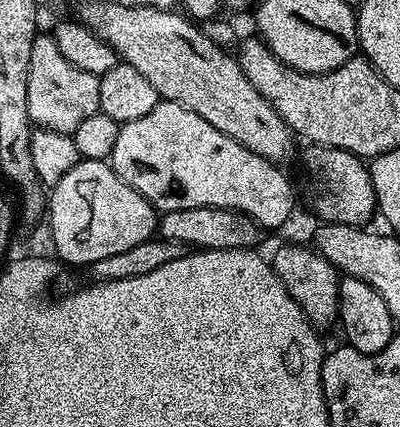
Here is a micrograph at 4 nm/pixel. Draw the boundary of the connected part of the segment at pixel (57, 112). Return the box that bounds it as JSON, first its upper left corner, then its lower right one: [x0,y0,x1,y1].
[27,35,101,136]

